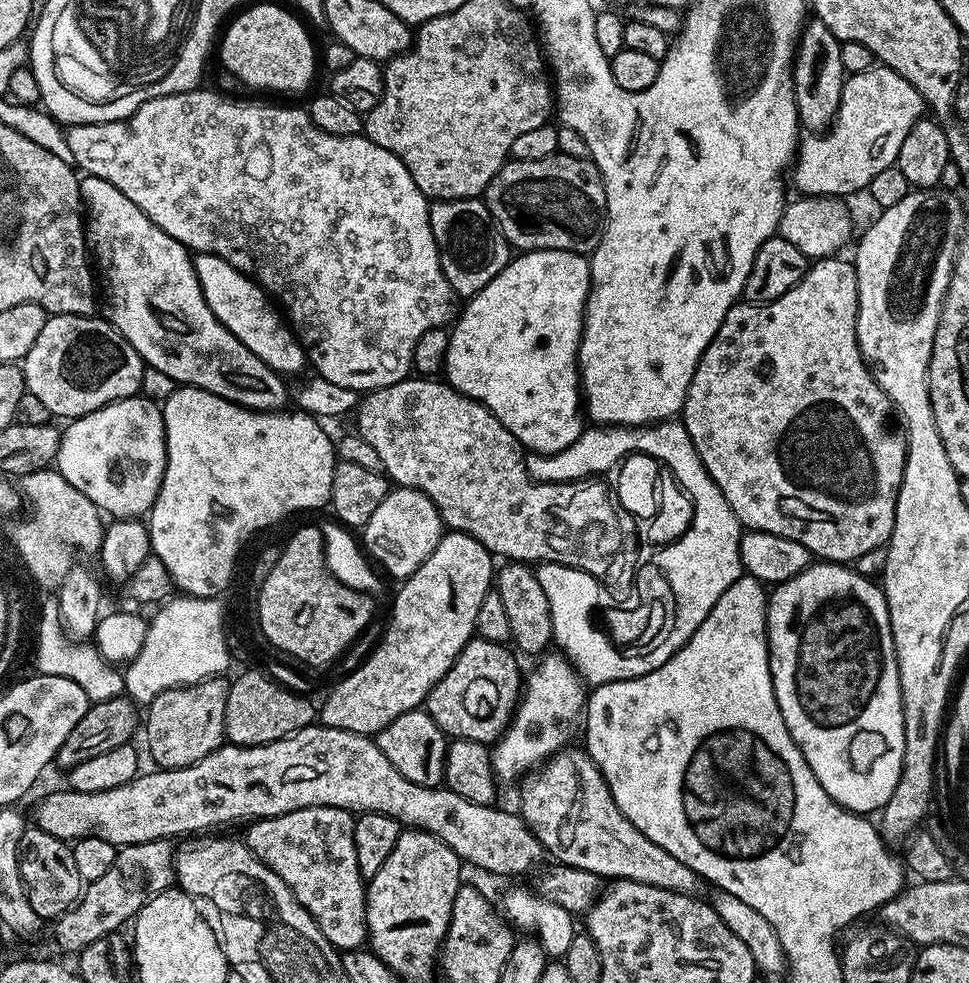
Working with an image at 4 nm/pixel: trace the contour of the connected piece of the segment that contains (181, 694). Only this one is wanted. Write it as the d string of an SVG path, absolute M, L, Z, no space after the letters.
M224 678L199 680L197 684L187 684L181 688L171 688L153 698L147 705L148 721L143 721L142 732L148 735L148 752L152 755L153 765L161 769L185 768L210 754L225 743L224 719L226 718L226 698L229 681Z

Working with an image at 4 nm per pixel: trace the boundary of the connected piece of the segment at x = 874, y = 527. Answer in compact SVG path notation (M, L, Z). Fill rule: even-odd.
M817 259L806 275L786 294L769 304L733 303L732 309L724 314L722 326L716 328L709 339L706 350L700 353L698 366L692 369L692 381L686 385L682 423L698 450L699 463L708 471L707 479L722 490L730 510L738 517L745 529L766 534L778 534L782 538L794 538L802 542L813 557L824 562L848 564L862 554L887 545L894 530L896 499L902 486L904 463L908 453L908 437L892 399L880 388L872 376L872 369L864 362L856 337L858 318L858 278L856 265L851 259Z

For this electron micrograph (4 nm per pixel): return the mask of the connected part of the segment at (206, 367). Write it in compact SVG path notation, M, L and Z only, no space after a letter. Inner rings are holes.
M85 175L79 181L78 196L84 199L84 204L88 207L88 216L86 212L86 244L90 249L91 255L94 257L95 267L98 269L98 272L98 267L100 267L100 272L104 275L104 288L108 291L107 319L123 334L124 341L130 346L134 346L137 354L144 359L145 365L156 367L163 374L168 375L170 379L174 380L177 385L201 388L218 398L226 398L230 402L240 404L243 408L253 408L255 412L281 411L290 400L289 385L284 385L285 377L277 372L275 368L271 368L268 365L268 361L258 358L253 352L246 350L246 346L242 342L238 342L238 338L230 334L230 330L226 326L222 326L222 322L218 318L214 318L210 306L206 306L204 295L200 290L200 283L196 280L196 269L184 245L179 244L174 238L170 238L170 234L163 232L145 212L138 210L138 206L134 206L134 202L130 202L130 198L126 198L126 194L122 194L122 190L118 190L109 180Z

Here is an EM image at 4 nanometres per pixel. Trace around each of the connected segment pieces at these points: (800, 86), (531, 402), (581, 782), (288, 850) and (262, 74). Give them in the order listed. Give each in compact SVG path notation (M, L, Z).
M812 18L805 23L794 53L792 89L801 129L809 133L819 134L831 128L838 114L846 79L840 47L841 41L821 20Z
M562 250L525 252L517 257L517 260L516 257L509 259L508 265L481 292L477 292L475 296L471 297L465 303L468 305L461 312L459 309L458 319L451 325L448 332L448 346L444 349L442 357L442 376L451 388L489 408L494 414L494 418L498 418L498 422L502 422L502 426L506 426L506 430L510 430L510 434L514 434L514 438L520 443L521 448L538 456L556 456L562 450L569 448L586 430L586 416L582 411L582 385L578 357L580 335L584 333L584 307L588 305L588 288L592 284L590 260L587 255Z
M564 746L551 753L535 770L519 781L519 815L542 842L553 861L590 870L604 880L645 882L688 895L697 893L700 880L696 872L672 854L650 842L620 810L602 778L600 767L583 747Z
M303 808L249 823L246 843L298 898L318 930L341 953L360 950L368 939L366 877L358 870L353 813L344 808Z
M256 4L253 6L253 8L246 9L241 16L234 17L232 20L232 25L225 30L224 37L222 37L220 40L221 62L224 63L225 66L228 67L229 70L232 71L242 83L249 84L249 86L252 88L265 88L265 90L268 92L300 92L304 87L307 86L308 83L311 82L312 75L314 75L316 72L316 64L318 68L318 48L316 50L315 46L312 45L312 40L310 37L308 37L307 30L300 25L300 21L302 22L301 17L296 14L291 16L290 13L292 12L289 11L287 7L284 8L279 8L279 6L276 4Z

